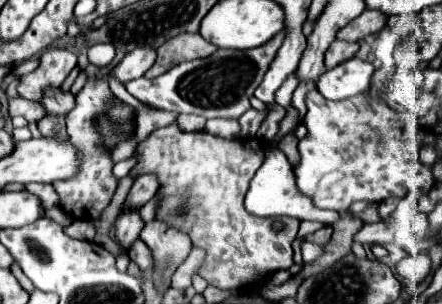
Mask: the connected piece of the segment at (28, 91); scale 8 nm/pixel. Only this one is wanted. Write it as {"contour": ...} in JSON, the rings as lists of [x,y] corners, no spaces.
{"contour":[[[47,49],[35,71],[23,75],[17,85],[19,97],[41,103],[47,87],[59,87],[67,75],[75,69],[75,55],[67,49]]]}

